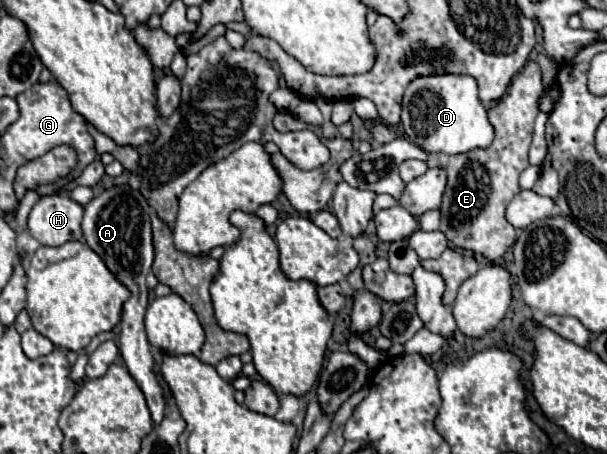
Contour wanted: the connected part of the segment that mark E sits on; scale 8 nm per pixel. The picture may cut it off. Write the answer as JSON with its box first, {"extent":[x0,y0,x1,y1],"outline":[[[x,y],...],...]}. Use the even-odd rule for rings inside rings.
{"extent":[439,61,543,260],"outline":[[[528,61],[523,70],[513,78],[507,94],[489,110],[489,122],[495,128],[495,140],[485,150],[467,152],[463,156],[451,156],[447,164],[447,188],[441,202],[441,226],[439,230],[445,234],[447,242],[461,250],[471,250],[473,254],[485,256],[487,260],[499,260],[515,242],[515,228],[505,220],[505,208],[521,192],[519,188],[519,174],[529,166],[527,152],[531,146],[533,136],[533,120],[539,114],[539,100],[543,94],[542,73],[535,61]]]}

